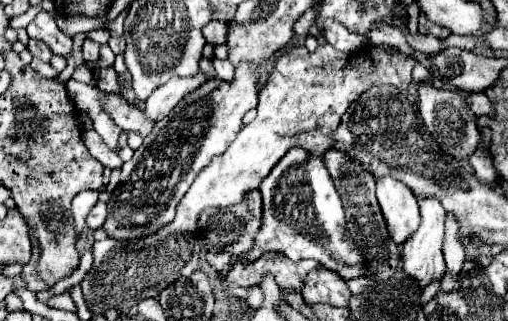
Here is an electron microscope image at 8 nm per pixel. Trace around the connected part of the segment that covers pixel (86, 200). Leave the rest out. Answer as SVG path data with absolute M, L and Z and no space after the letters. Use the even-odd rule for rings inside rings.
M81 191L73 197L71 213L73 213L73 219L75 219L75 235L77 237L81 237L83 229L85 229L85 217L87 217L89 209L97 203L97 199L99 199L97 191Z

